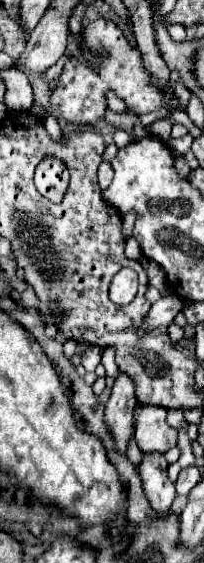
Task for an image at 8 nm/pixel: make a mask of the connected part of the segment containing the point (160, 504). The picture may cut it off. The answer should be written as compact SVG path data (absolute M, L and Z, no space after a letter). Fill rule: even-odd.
M161 453L143 455L143 463L139 467L143 491L155 517L167 517L175 499L175 485L167 479L167 467L169 463Z

